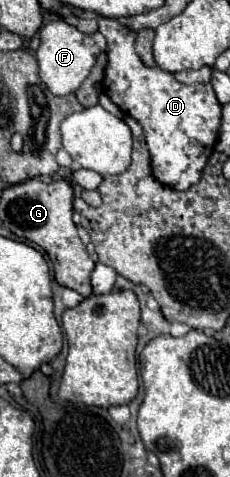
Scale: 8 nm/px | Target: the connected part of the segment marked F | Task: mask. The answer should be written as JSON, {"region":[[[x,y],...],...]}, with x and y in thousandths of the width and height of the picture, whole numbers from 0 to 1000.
{"region":[[[270,40],[217,44],[174,61],[174,99],[157,107],[157,124],[174,136],[174,166],[235,199],[296,199],[330,191],[357,170],[391,157],[417,119],[461,103],[461,82],[435,69],[348,69],[330,57],[278,48]]]}

